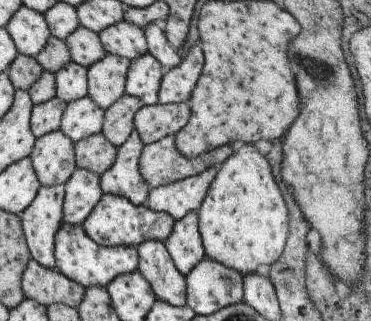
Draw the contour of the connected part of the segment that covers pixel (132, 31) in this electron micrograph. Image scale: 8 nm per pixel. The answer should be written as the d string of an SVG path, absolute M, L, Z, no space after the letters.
M125 19L108 26L98 35L103 48L109 54L119 55L133 61L148 52L144 29Z

